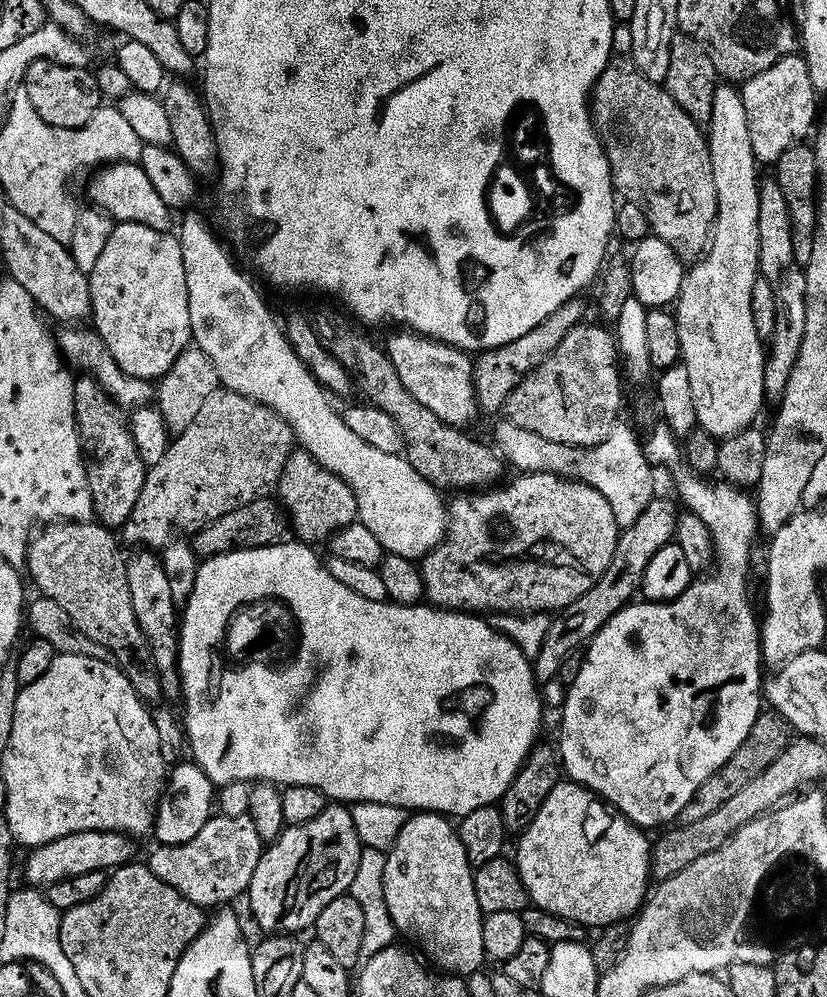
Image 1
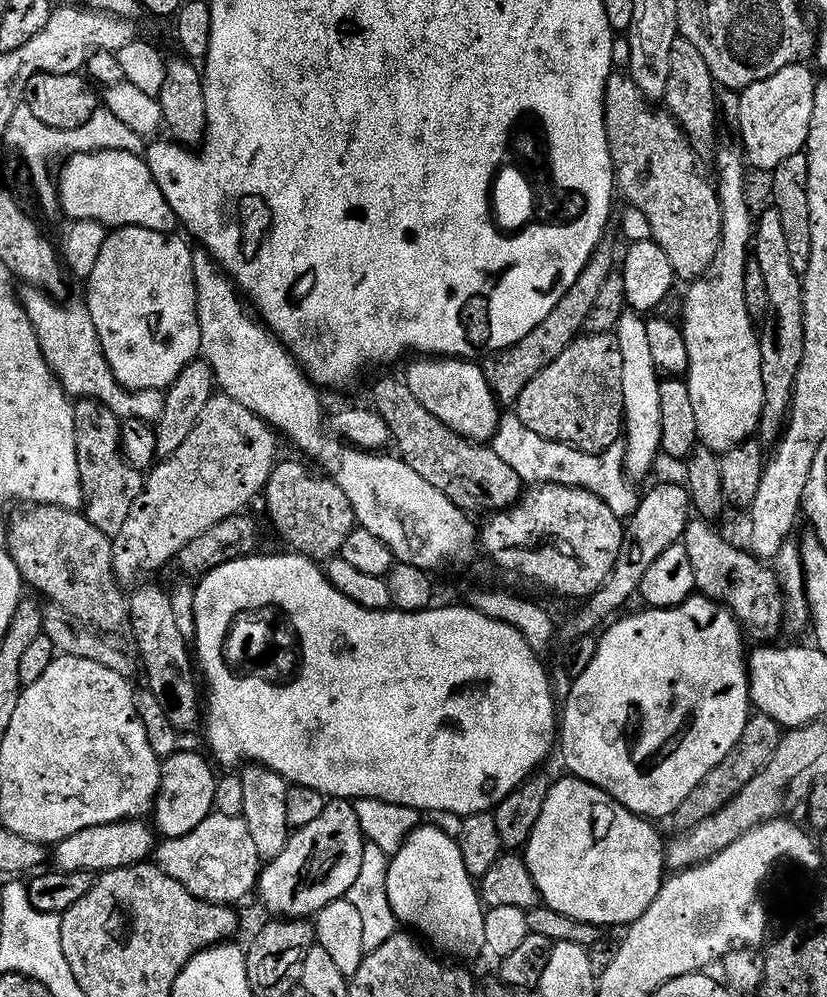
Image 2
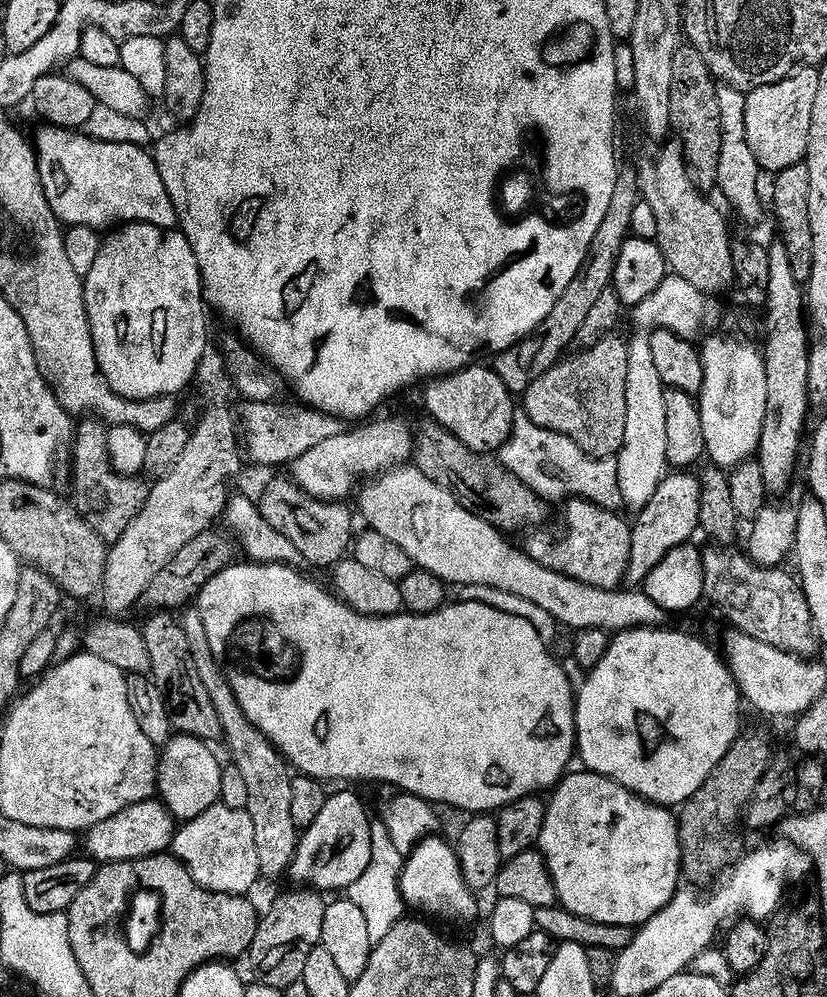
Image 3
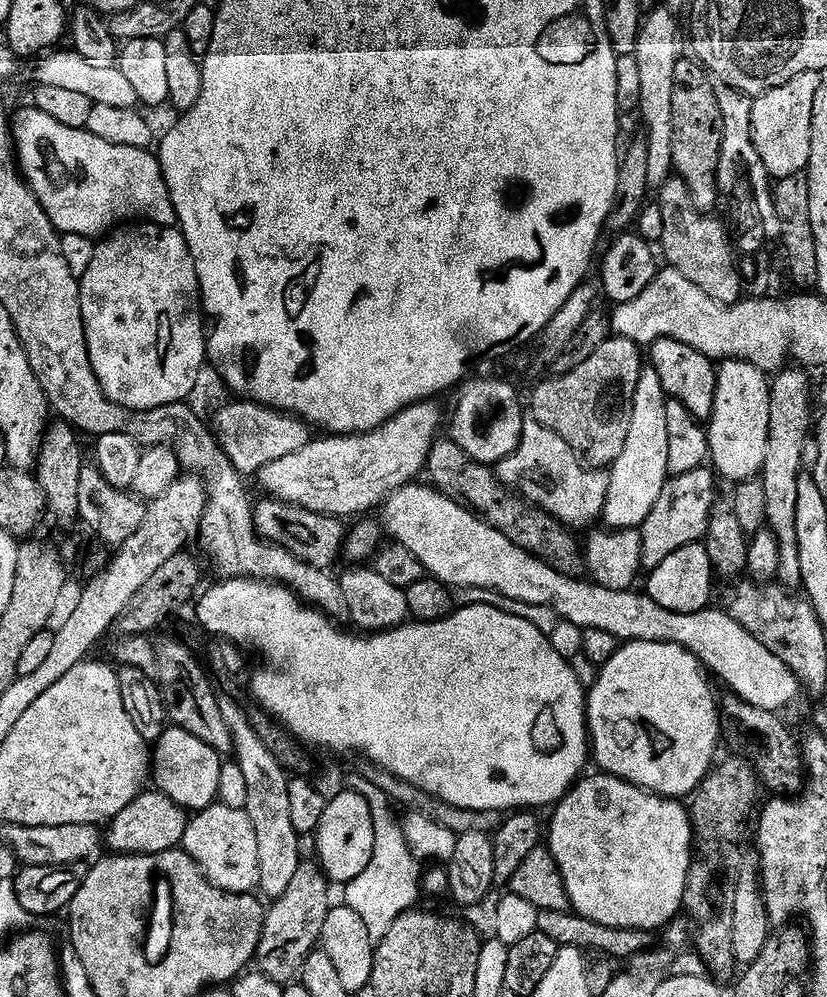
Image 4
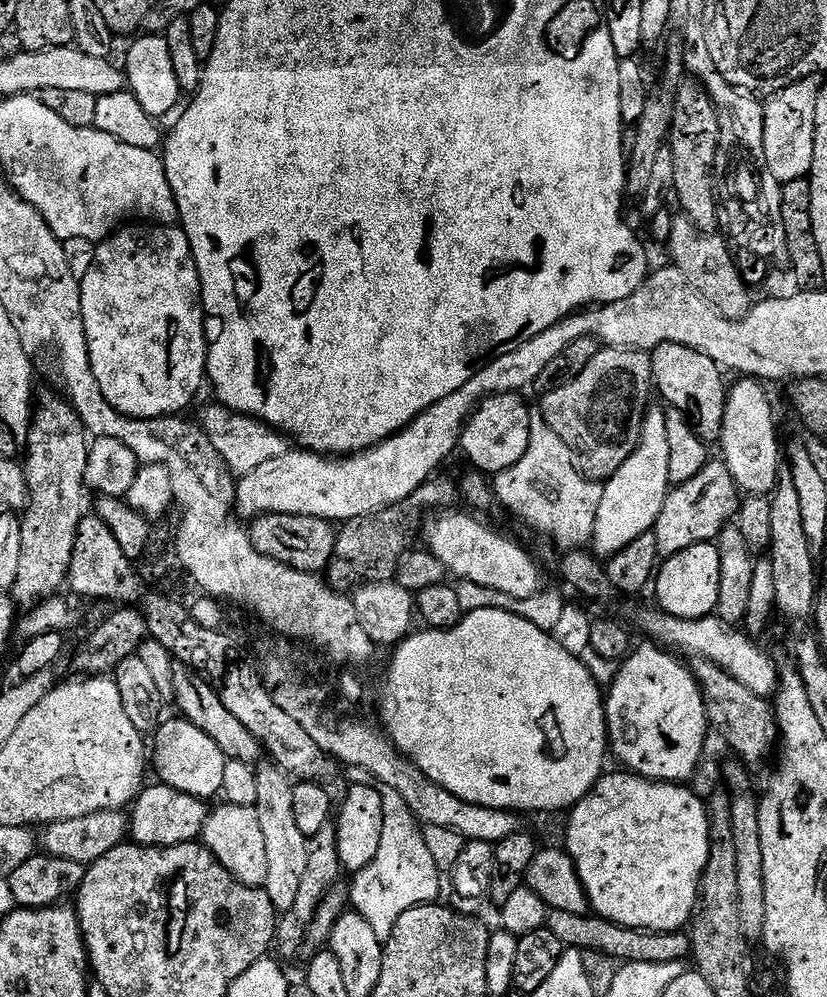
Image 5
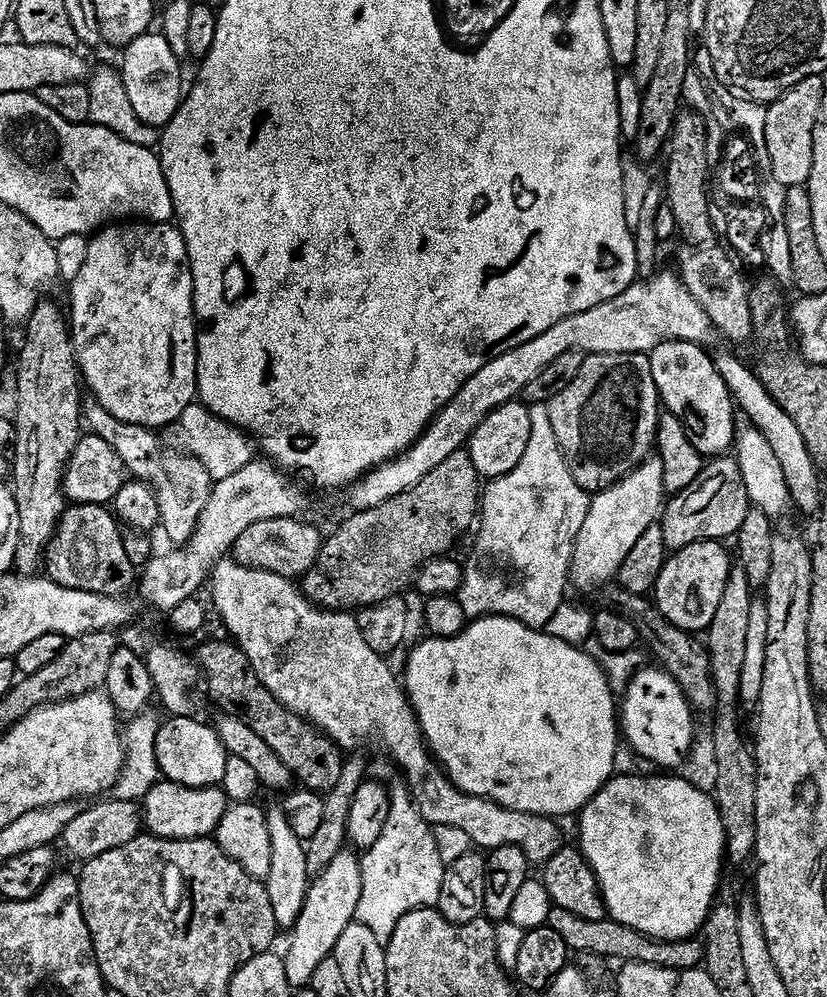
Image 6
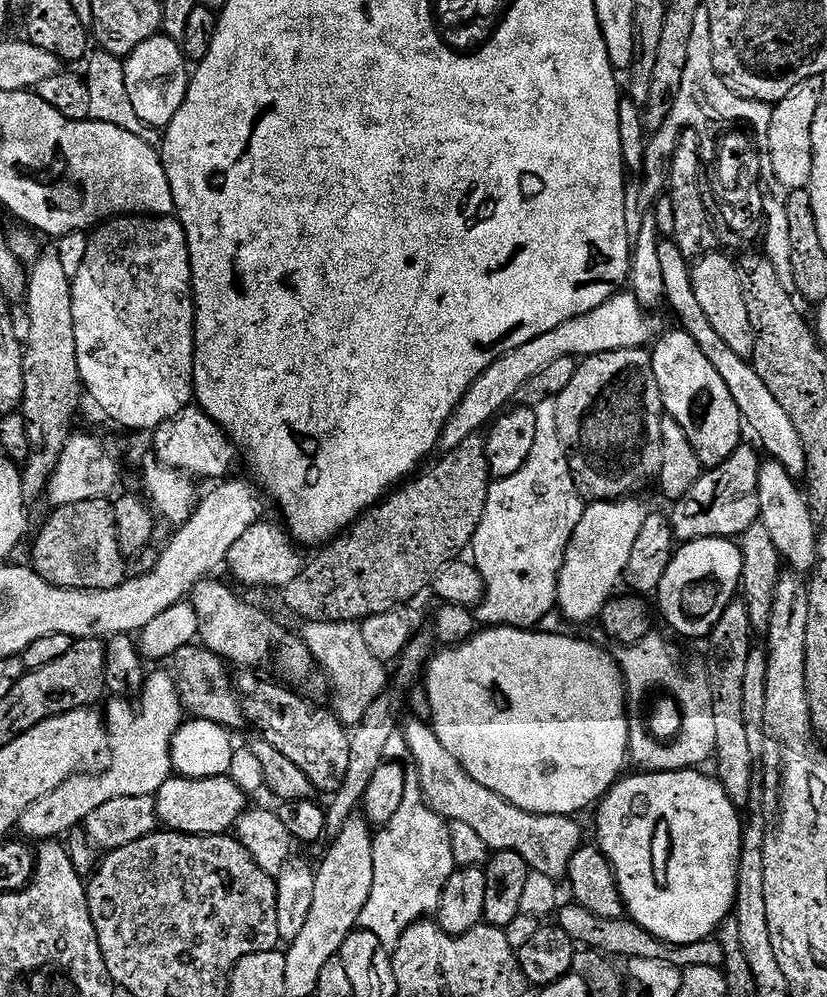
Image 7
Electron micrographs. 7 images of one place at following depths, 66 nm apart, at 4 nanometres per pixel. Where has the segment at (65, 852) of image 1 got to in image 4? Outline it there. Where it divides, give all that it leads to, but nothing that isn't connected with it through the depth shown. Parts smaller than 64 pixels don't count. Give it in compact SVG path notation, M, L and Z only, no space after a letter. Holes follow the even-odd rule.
M145 790L106 824L106 844L113 853L122 856L149 856L171 852L181 847L181 840L190 816L187 811L155 790Z

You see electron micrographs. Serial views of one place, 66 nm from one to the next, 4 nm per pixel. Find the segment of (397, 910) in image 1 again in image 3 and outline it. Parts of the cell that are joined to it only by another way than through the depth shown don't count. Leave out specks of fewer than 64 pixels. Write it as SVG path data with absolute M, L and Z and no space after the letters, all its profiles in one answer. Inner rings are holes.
M438 836L428 837L407 857L400 876L400 892L405 905L422 912L421 915L452 922L470 922L478 914L477 895L469 890L462 878L455 847L440 839Z

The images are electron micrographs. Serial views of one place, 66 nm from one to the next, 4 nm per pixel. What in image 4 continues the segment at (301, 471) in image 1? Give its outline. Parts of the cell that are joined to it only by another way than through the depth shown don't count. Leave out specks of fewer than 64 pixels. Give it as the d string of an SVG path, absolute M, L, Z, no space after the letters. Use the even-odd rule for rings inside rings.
M264 498L261 504L259 501L252 509L252 524L264 540L282 546L287 552L315 568L331 569L331 564L336 559L341 559L346 528L345 525L340 525L343 523L335 516L323 516L284 500Z

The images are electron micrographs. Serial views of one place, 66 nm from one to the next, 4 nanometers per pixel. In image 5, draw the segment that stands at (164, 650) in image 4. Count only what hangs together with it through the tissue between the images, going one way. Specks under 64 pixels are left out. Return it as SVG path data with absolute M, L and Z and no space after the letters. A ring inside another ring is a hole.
M175 665L172 670L172 698L181 712L183 719L189 720L202 734L214 738L218 750L222 750L225 760L237 760L253 766L259 765L262 760L261 744L255 740L254 735L242 726L234 715L226 710L220 701L220 693L213 688L197 671L187 665Z

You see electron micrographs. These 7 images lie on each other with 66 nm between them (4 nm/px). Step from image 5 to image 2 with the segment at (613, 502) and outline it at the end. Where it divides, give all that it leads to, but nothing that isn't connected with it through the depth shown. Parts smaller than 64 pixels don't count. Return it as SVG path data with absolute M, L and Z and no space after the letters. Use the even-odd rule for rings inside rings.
M625 310L614 333L618 350L622 350L622 398L626 433L624 466L629 477L636 482L640 482L651 470L656 456L661 455L662 442L662 397L658 394L662 376L654 366L650 337L646 334L647 325L648 320L641 313Z

